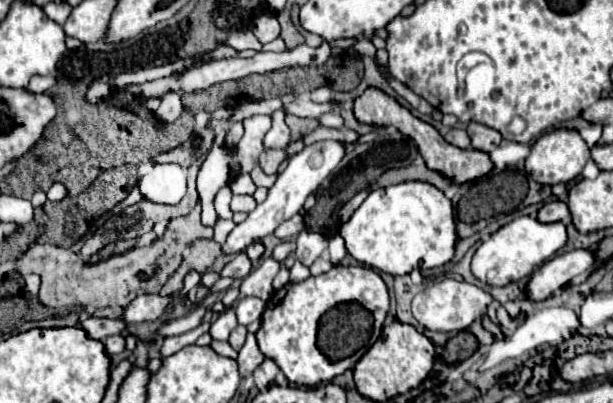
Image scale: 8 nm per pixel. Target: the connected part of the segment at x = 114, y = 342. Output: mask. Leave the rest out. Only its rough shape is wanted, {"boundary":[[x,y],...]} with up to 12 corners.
{"boundary":[[111,335],[103,343],[109,355],[125,351],[125,337]]}

